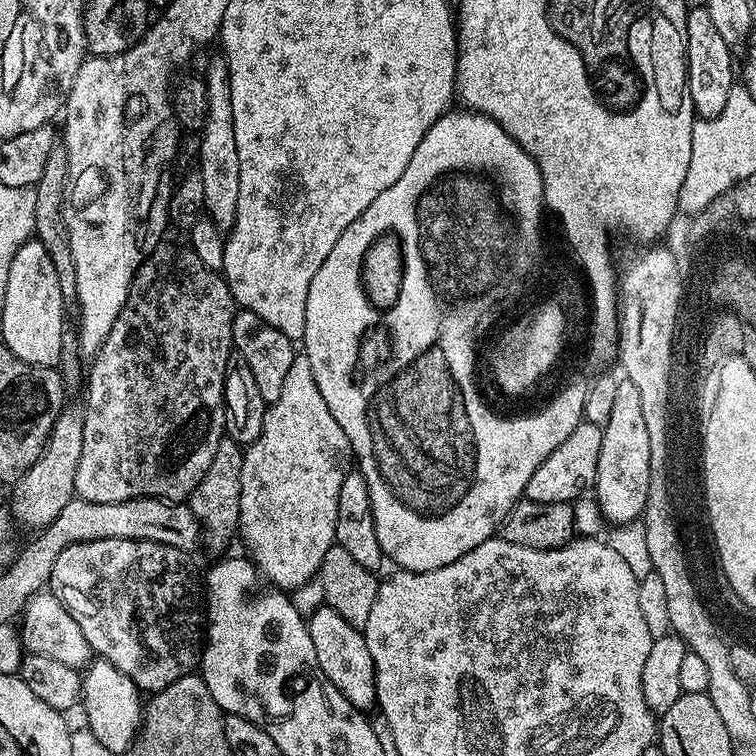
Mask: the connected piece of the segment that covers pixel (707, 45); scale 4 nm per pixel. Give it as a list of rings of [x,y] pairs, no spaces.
[[[706,6],[689,7],[686,18],[686,62],[688,63],[688,89],[695,115],[701,120],[709,120],[726,107],[726,98],[730,98],[730,90],[734,87],[732,80],[733,49],[726,46],[722,34],[714,26],[710,18],[710,10]]]

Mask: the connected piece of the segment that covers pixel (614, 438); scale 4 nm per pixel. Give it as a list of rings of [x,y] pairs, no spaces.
[[[621,379],[614,397],[614,411],[610,422],[603,424],[602,450],[598,450],[598,470],[594,493],[600,503],[600,512],[609,520],[609,525],[629,524],[644,515],[646,498],[650,490],[650,469],[646,466],[648,443],[646,421],[642,415],[642,401],[634,382]]]

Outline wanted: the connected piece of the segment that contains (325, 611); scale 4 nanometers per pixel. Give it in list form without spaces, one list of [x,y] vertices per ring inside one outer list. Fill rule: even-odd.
[[[321,606],[318,610],[314,610],[314,614],[307,617],[307,621],[310,642],[314,642],[314,654],[318,658],[318,667],[322,670],[322,674],[326,674],[326,678],[330,678],[330,682],[334,682],[334,686],[338,686],[338,690],[342,690],[342,698],[350,701],[355,708],[361,710],[375,709],[377,702],[374,658],[370,658],[370,646],[366,646],[363,631],[350,626],[346,622],[346,618],[342,618],[342,614],[338,614],[338,610],[327,606]]]

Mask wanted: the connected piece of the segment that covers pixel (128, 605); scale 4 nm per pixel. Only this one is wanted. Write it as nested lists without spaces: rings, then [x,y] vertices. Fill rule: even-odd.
[[[106,538],[105,540],[95,540],[94,542],[82,542],[74,546],[66,546],[62,554],[58,554],[58,562],[54,562],[54,570],[48,579],[48,588],[66,606],[68,613],[82,626],[82,634],[86,634],[86,642],[90,642],[93,653],[99,659],[110,662],[134,682],[141,693],[155,694],[160,692],[170,682],[178,682],[178,678],[195,673],[200,663],[202,655],[202,625],[205,623],[206,616],[202,611],[202,584],[196,580],[196,572],[188,565],[189,557],[180,552],[174,546],[162,546],[158,542],[142,542],[141,540],[123,540],[122,538]]]

